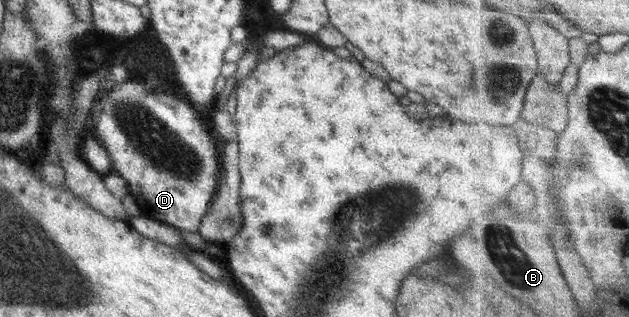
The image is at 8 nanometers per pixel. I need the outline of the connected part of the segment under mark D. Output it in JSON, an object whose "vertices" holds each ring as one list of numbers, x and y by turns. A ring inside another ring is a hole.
{"vertices":[[129,79,122,83,104,83,91,111,96,117,94,139,106,150,112,171,124,179,141,214,186,233,197,231,218,189,218,161,207,118,202,117,188,101,169,92,145,91,142,84]]}

